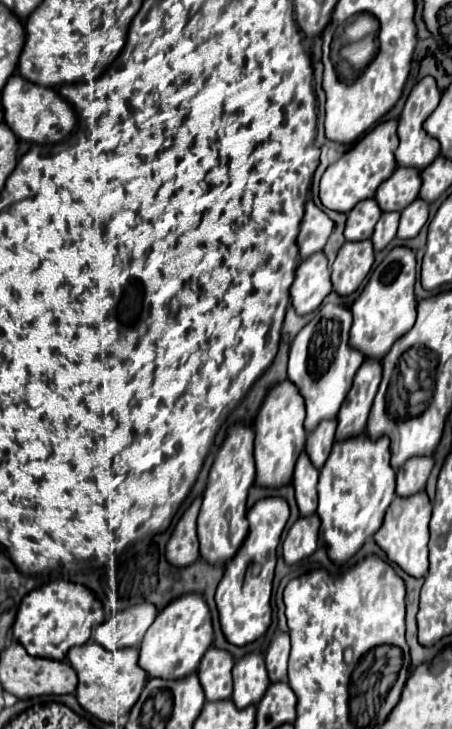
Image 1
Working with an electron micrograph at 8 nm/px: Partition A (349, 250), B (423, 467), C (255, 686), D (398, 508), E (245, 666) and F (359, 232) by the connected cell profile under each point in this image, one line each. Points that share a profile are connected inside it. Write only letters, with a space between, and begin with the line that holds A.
A
B
C E
D
F

